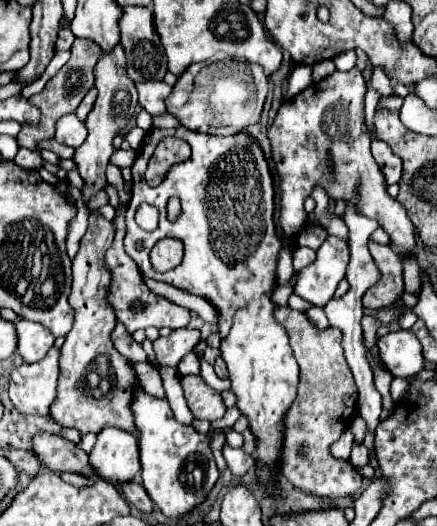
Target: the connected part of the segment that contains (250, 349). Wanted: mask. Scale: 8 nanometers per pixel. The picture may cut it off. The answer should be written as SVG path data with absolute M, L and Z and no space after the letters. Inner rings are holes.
M185 127L179 129L151 129L139 149L139 157L135 159L133 167L133 197L127 207L127 235L125 235L125 251L127 255L139 265L141 273L145 277L165 281L169 285L175 285L183 291L195 293L211 301L217 311L219 311L219 333L221 333L221 357L229 369L229 381L231 389L237 397L237 409L241 411L243 417L249 421L249 429L255 435L255 459L257 459L257 483L261 491L265 493L275 493L277 485L273 483L279 477L279 455L283 447L283 425L285 425L285 415L291 403L297 397L297 385L299 385L299 367L297 361L291 353L291 345L287 341L285 329L275 321L273 311L275 305L271 301L271 291L275 287L275 269L277 269L277 255L281 249L281 239L275 233L275 223L273 223L273 179L267 167L267 161L263 157L261 147L247 135L237 133L231 137L213 137L213 135L203 135L189 131ZM165 137L175 137L183 139L191 145L193 151L219 151L219 161L227 161L227 169L221 165L219 167L219 189L223 189L223 195L227 191L229 201L219 201L219 217L215 215L215 201L207 199L207 187L213 181L213 169L203 165L201 159L189 159L187 163L175 165L169 173L167 179L159 187L149 187L145 181L145 170L149 162L149 157L153 155L155 147L165 139ZM169 197L181 199L181 217L175 223L169 223L165 217L165 205ZM141 203L149 203L159 209L159 227L155 231L141 231L141 227L133 221L135 211ZM163 237L177 237L185 243L185 255L179 267L167 271L167 273L157 273L151 269L149 263L149 251L151 247L163 239Z

